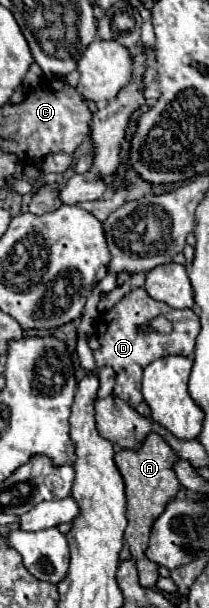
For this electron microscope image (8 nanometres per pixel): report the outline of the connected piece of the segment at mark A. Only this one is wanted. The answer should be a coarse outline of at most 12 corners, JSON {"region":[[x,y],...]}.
{"region":[[149,432],[115,452],[125,480],[127,530],[139,582],[153,588],[145,558],[153,522],[179,492],[173,450]]}

